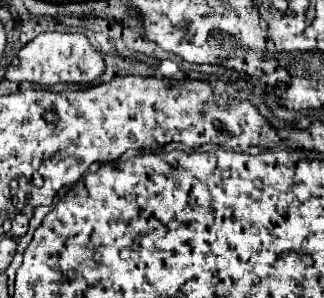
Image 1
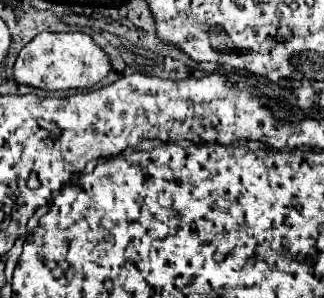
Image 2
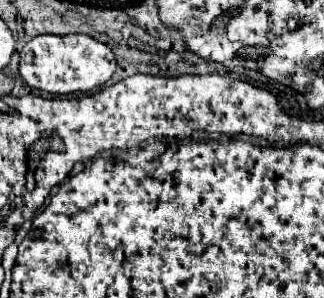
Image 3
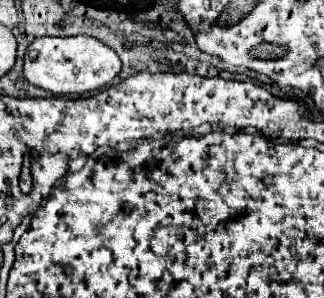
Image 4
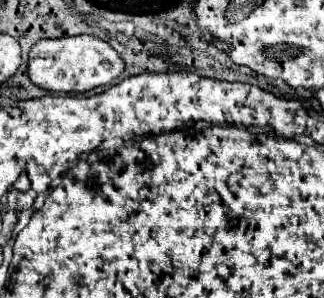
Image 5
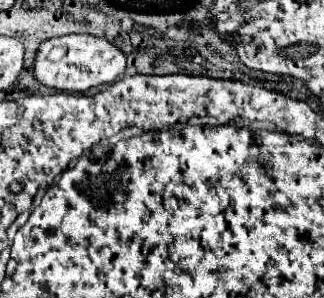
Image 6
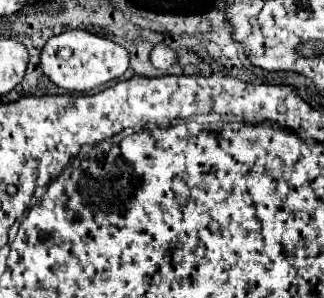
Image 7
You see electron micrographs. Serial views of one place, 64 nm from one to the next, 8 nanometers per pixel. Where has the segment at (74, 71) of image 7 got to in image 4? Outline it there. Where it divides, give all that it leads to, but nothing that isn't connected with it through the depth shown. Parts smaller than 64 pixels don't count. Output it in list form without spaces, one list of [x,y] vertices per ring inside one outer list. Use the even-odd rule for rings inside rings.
[[[92,36],[36,38],[24,54],[24,76],[30,84],[52,94],[84,94],[110,84],[122,70],[122,62],[112,48]]]

